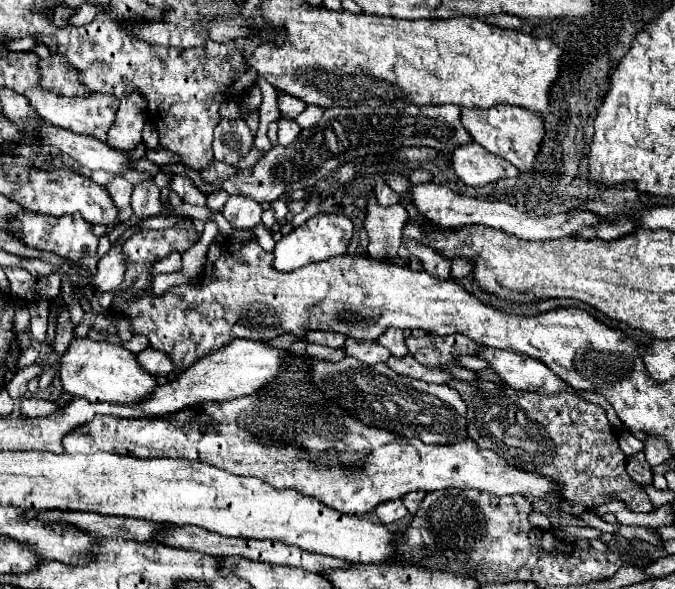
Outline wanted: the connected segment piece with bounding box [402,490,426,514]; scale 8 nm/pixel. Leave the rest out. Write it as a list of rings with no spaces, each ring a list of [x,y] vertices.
[[[418,490],[418,492],[410,492],[410,494],[406,494],[406,496],[402,498],[402,502],[404,502],[404,506],[408,508],[408,512],[410,512],[410,514],[414,514],[414,512],[416,512],[416,508],[420,506],[420,502],[422,502],[422,498],[424,498],[424,496],[426,496],[426,494],[424,494],[424,492],[420,492],[420,490]]]

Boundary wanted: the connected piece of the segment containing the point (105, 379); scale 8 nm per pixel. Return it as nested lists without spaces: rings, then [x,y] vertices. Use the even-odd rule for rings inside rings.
[[[80,338],[72,340],[60,366],[62,388],[72,394],[86,398],[90,402],[110,402],[110,404],[142,404],[158,386],[158,378],[144,370],[138,362],[138,356],[126,348],[106,342]]]

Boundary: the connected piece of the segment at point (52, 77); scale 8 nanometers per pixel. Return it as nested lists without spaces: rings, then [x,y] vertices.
[[[52,54],[46,60],[38,62],[40,70],[40,88],[54,92],[58,96],[90,96],[88,86],[80,80],[80,72],[68,62],[66,56]]]

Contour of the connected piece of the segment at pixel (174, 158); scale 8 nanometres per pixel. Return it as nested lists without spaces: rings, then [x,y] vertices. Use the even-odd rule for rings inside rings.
[[[159,147],[157,149],[148,150],[146,157],[158,165],[173,163],[177,164],[180,162],[180,156],[166,150],[165,148]]]

